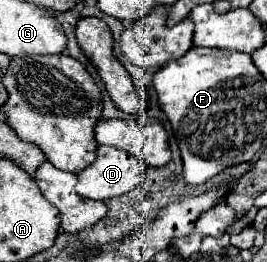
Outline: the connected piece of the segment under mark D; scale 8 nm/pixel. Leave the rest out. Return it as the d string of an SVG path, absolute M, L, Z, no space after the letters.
M98 147L96 161L78 173L76 191L94 201L124 195L142 183L146 165L118 147Z

